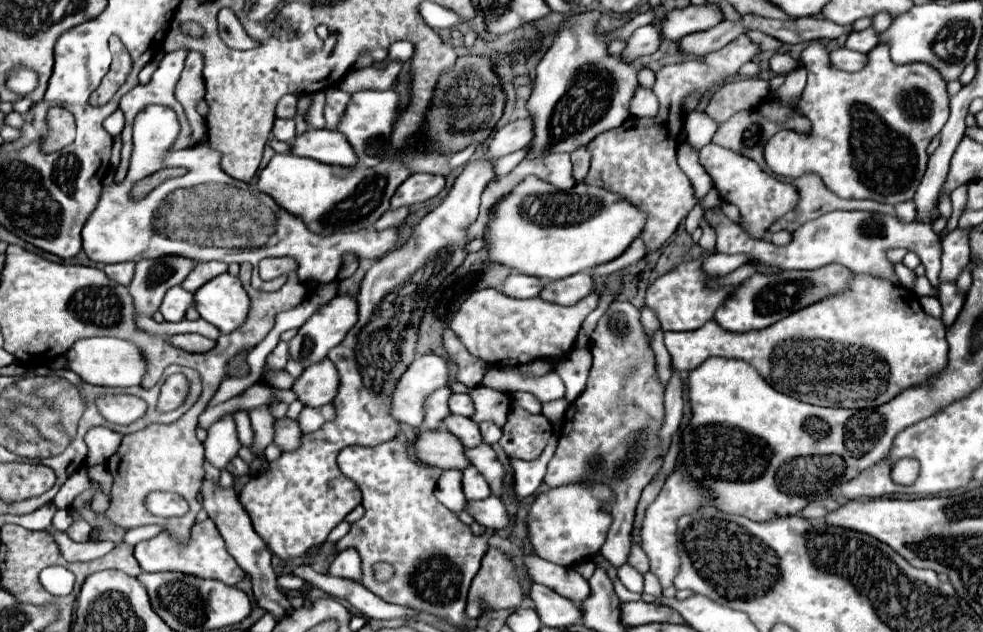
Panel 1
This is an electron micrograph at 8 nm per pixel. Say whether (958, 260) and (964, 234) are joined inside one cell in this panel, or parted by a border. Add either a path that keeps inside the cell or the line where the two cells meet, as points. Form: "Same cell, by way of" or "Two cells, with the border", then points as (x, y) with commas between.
Same cell, by way of (962, 248)

